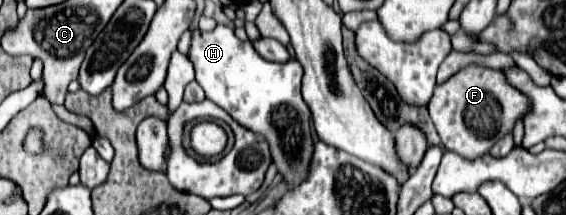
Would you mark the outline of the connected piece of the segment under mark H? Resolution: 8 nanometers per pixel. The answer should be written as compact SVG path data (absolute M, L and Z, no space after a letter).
M223 24L213 32L195 30L189 58L195 66L195 80L203 88L205 98L223 108L241 126L267 140L271 160L277 166L281 180L289 188L305 182L313 156L313 136L311 110L301 96L301 64L295 58L285 64L267 62L249 40L239 40L233 28Z

